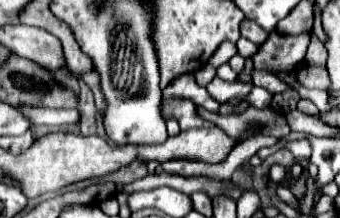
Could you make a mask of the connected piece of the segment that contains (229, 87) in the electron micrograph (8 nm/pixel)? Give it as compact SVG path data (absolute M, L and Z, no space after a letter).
M217 76L207 84L207 92L209 92L215 100L219 100L219 102L223 102L223 104L225 104L229 98L233 98L233 96L245 98L245 96L249 94L249 90L251 90L249 84L241 84L241 82L225 82L225 80L217 78Z

